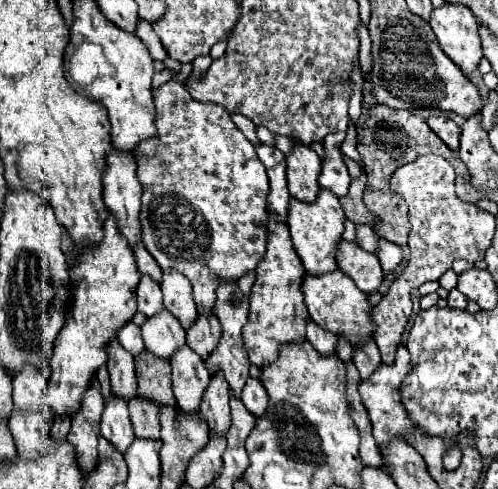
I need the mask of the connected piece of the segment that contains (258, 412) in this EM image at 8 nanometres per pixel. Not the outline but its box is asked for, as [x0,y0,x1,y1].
[242,379,268,417]

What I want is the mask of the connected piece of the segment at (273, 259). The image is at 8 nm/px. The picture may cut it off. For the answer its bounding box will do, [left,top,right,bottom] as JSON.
[242,217,310,367]

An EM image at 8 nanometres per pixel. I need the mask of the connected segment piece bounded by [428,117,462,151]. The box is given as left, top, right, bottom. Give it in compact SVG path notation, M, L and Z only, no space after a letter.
M430 117L428 119L428 125L432 127L432 131L452 149L452 151L456 151L458 149L458 143L460 143L460 127L454 123L454 121L450 121L450 119L446 119L446 117Z

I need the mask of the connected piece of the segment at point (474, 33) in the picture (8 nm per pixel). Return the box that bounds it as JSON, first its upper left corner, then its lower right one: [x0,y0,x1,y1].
[430,3,482,75]

